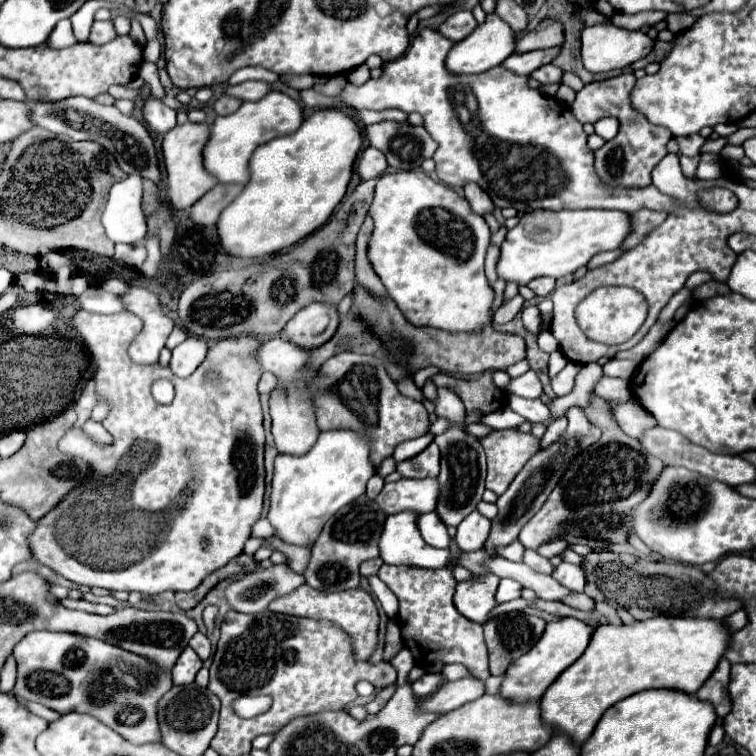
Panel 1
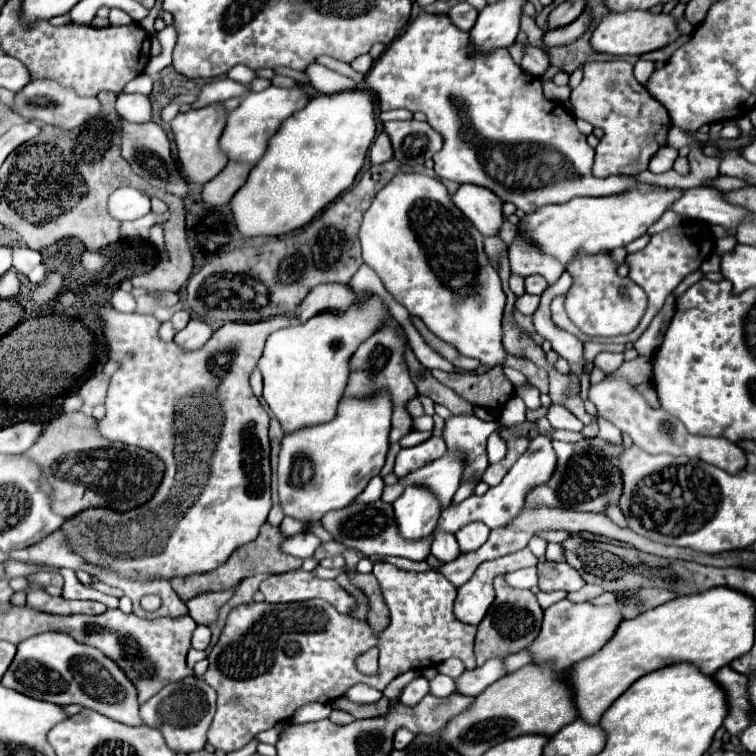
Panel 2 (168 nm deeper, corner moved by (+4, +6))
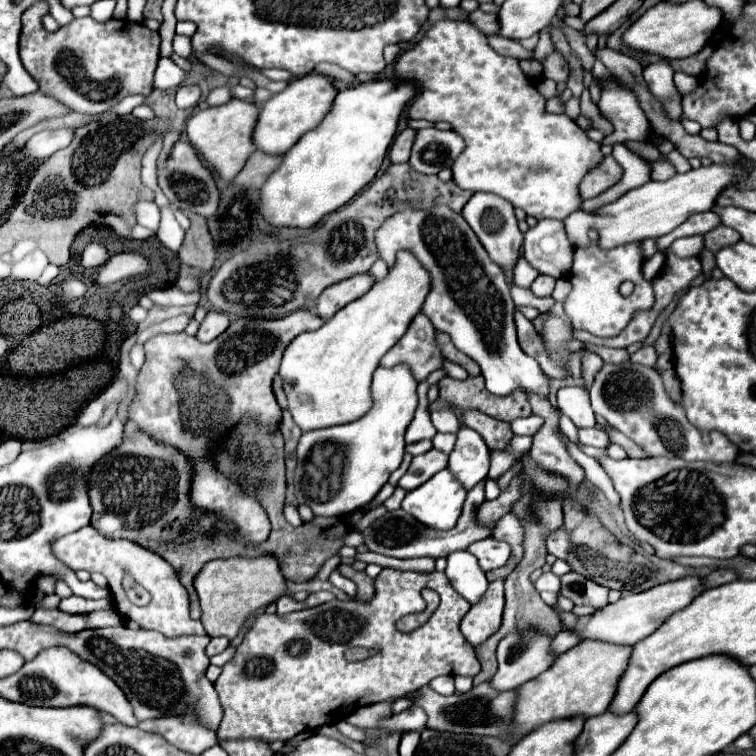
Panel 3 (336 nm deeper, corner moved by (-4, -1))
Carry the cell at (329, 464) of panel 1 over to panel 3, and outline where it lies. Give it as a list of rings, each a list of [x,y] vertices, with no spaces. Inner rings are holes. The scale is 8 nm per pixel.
[[[405,366],[377,368],[371,382],[373,406],[365,416],[361,416],[351,424],[303,432],[297,446],[297,468],[295,468],[295,496],[299,504],[307,504],[315,516],[335,518],[335,516],[345,516],[351,510],[373,500],[375,494],[381,490],[381,486],[387,482],[389,474],[397,470],[403,460],[403,450],[405,450],[403,436],[417,408],[415,388],[417,388],[417,382],[413,380],[409,368]]]

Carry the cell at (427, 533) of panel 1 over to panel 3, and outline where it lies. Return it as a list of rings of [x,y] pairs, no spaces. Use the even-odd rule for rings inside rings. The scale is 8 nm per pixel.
[[[457,550],[447,556],[447,568],[445,574],[453,588],[471,604],[475,604],[485,588],[487,588],[487,578],[485,572],[479,568],[477,558],[471,556],[469,550]]]

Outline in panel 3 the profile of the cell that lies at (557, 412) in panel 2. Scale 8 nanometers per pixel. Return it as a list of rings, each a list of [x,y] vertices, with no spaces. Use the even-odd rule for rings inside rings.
[[[593,426],[593,428],[579,428],[577,436],[579,436],[579,442],[587,444],[587,446],[595,446],[595,448],[607,448],[609,446],[609,438],[597,426]]]

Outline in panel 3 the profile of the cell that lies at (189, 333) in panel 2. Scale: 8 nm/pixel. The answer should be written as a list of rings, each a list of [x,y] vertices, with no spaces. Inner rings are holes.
[[[215,310],[207,312],[205,320],[201,322],[201,326],[197,330],[197,340],[201,340],[201,342],[215,340],[219,334],[223,334],[227,330],[229,322],[231,322],[229,316],[225,316],[223,312],[215,312]]]

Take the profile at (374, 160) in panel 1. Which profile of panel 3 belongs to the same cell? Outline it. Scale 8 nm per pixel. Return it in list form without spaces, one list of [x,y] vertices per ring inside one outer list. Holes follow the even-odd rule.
[[[405,128],[393,140],[393,144],[389,148],[389,160],[391,160],[391,164],[399,164],[399,162],[407,162],[409,160],[409,152],[411,152],[411,146],[413,146],[413,136],[415,136],[415,130]]]

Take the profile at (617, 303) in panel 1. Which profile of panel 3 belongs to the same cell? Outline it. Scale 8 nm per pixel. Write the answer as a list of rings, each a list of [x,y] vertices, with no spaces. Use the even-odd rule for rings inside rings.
[[[593,232],[593,244],[589,248],[575,250],[575,262],[569,272],[569,282],[573,284],[571,294],[565,300],[565,314],[573,328],[591,332],[593,336],[613,338],[625,330],[635,310],[647,310],[653,306],[653,288],[641,276],[641,248],[639,244],[625,244],[611,250],[597,248],[597,232]],[[631,280],[635,290],[625,298],[619,292],[621,282]]]

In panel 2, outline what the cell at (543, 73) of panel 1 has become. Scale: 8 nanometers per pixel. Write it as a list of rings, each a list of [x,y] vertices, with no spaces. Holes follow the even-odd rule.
[[[525,45],[523,49],[523,61],[521,61],[521,69],[525,69],[525,73],[533,75],[533,77],[541,77],[549,67],[549,57],[531,45]]]

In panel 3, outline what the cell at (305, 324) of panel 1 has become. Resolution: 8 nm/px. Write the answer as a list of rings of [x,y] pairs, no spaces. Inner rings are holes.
[[[361,274],[361,276],[353,276],[341,284],[329,286],[317,300],[315,312],[319,318],[329,320],[335,312],[339,312],[343,306],[347,306],[349,302],[365,296],[365,292],[369,292],[373,286],[373,278],[369,274]]]

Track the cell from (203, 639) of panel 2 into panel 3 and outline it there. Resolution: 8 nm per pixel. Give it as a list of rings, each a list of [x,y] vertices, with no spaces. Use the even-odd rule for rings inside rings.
[[[211,638],[211,642],[209,642],[209,646],[205,648],[205,652],[207,652],[207,656],[211,658],[211,656],[223,652],[227,646],[229,646],[229,640],[227,640],[227,638]]]

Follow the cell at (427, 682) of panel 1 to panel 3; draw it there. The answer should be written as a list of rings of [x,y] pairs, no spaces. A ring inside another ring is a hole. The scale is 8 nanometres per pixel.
[[[411,704],[407,710],[403,710],[399,714],[393,714],[391,718],[383,720],[379,726],[405,734],[405,732],[411,732],[411,730],[423,730],[425,720],[427,720],[425,710],[419,704]]]

